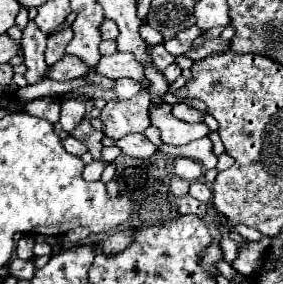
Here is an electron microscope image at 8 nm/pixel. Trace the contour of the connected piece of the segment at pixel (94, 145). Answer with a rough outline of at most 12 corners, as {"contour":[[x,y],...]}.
{"contour":[[87,117],[71,135],[87,147],[95,161],[101,157],[103,135],[91,127]]}

